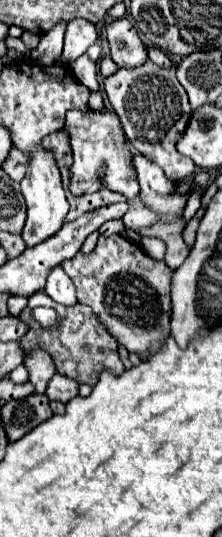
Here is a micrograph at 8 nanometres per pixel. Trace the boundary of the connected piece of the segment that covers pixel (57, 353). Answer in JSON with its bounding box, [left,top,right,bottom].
[20,290,124,386]

